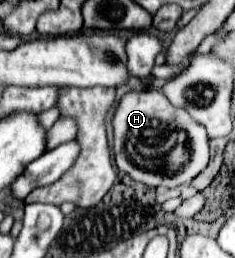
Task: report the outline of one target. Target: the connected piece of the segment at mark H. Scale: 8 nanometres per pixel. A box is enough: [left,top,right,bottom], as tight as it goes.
[114,91,210,187]

